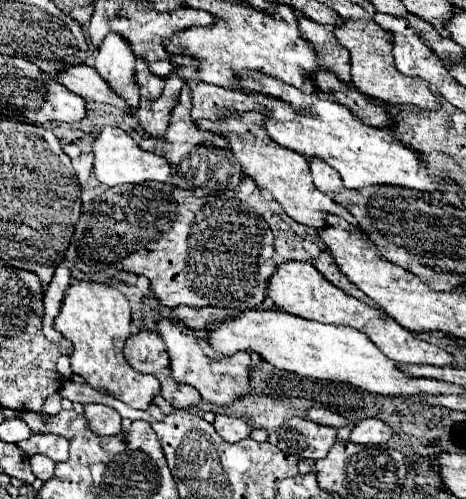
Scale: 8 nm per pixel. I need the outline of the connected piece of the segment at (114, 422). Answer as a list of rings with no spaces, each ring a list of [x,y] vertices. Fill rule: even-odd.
[[[87,404],[85,406],[87,426],[97,436],[115,436],[121,430],[121,416],[103,404]]]

